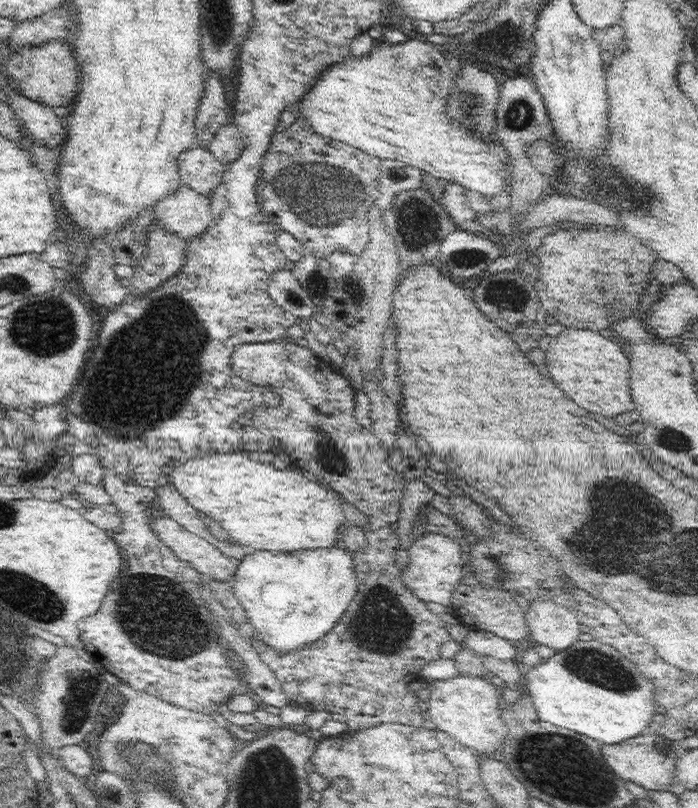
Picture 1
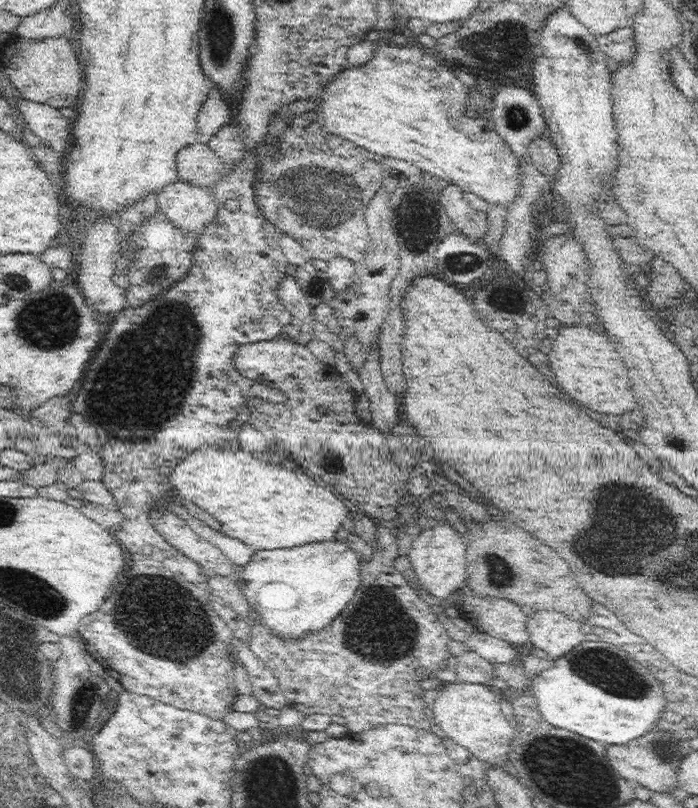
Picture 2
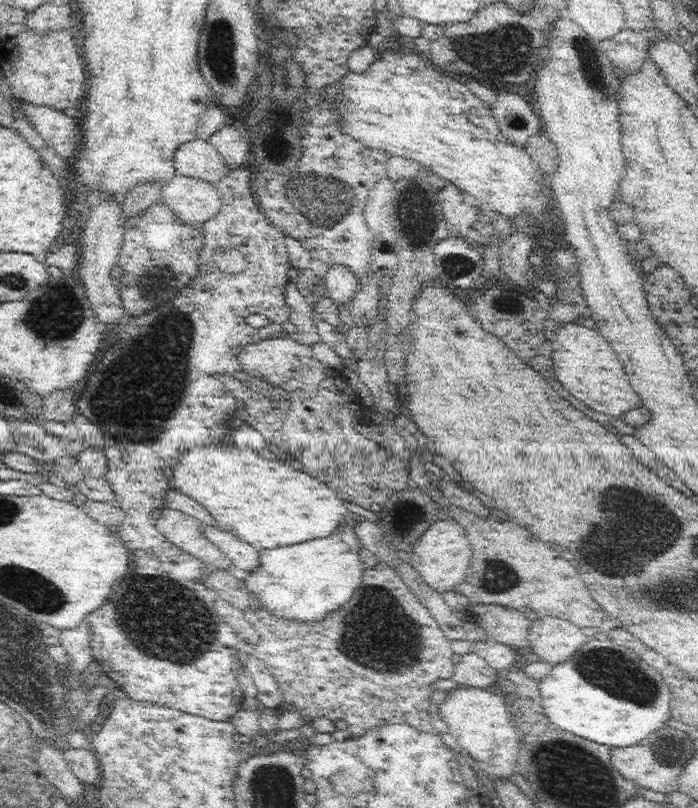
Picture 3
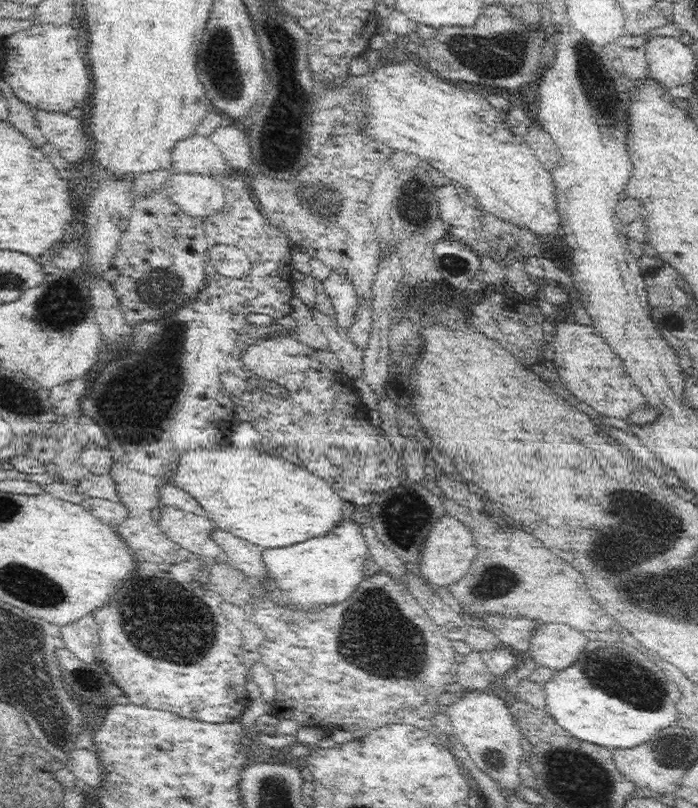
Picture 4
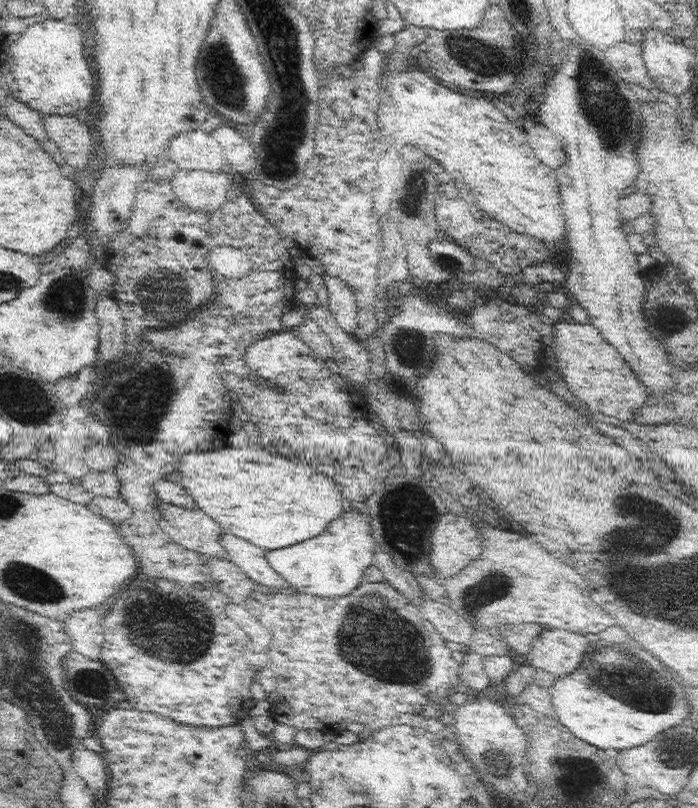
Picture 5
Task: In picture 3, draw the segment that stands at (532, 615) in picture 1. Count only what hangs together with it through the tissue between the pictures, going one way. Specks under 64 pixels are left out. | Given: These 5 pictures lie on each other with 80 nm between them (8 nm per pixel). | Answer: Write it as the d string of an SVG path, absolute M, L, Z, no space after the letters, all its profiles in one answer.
M556 618L534 620L529 633L529 650L553 667L572 660L588 640L581 628Z

